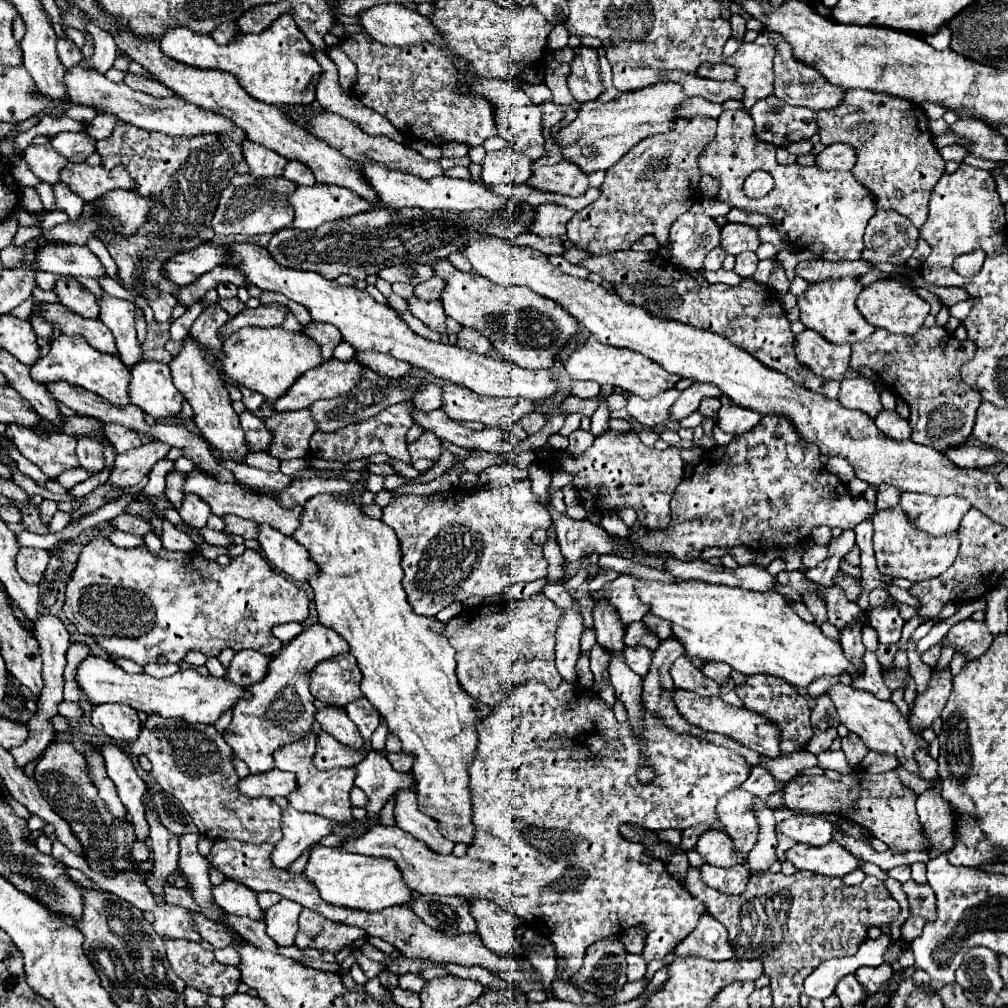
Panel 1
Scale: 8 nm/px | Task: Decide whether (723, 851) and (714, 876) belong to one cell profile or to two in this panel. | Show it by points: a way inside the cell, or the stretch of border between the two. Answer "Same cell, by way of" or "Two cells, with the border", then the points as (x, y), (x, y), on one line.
Two cells, with the border (706, 864), (715, 865), (716, 867), (723, 867), (724, 869), (733, 867), (734, 865), (746, 865)

